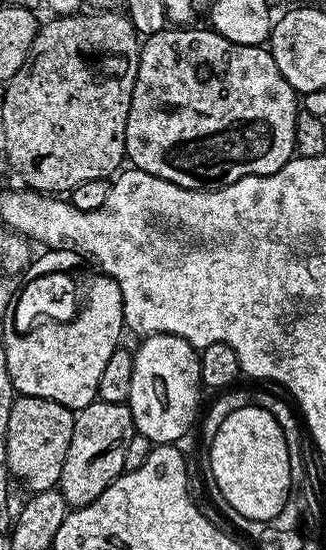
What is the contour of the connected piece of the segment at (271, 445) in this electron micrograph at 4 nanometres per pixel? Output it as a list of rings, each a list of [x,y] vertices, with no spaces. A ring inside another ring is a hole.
[[[258,405],[240,407],[227,415],[208,445],[207,473],[215,479],[219,491],[240,515],[252,521],[270,521],[283,511],[285,500],[289,498],[290,452],[291,446],[271,411],[263,411]]]

